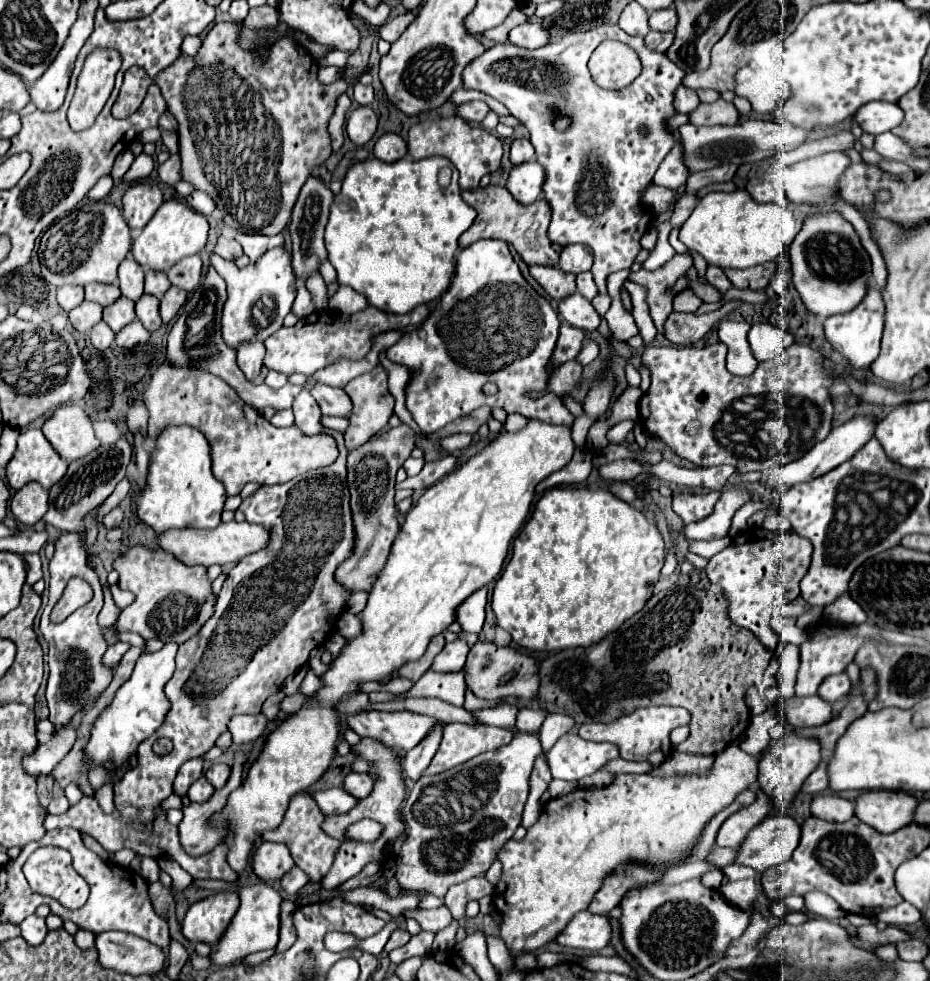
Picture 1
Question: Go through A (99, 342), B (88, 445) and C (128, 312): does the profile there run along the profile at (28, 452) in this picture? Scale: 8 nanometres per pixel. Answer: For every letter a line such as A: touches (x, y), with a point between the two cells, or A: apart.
A: apart
B: touches (53, 447)
C: apart

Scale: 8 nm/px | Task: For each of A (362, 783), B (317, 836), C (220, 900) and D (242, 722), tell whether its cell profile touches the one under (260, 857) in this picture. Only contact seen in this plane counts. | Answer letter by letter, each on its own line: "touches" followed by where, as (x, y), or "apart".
A: apart
B: touches (285, 846)
C: apart
D: apart

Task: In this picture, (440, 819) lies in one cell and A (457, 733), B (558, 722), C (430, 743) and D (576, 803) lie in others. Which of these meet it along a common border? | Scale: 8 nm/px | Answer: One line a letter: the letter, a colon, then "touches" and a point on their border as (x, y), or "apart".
A: touches (469, 759)
B: touches (540, 743)
C: touches (418, 779)
D: touches (501, 847)

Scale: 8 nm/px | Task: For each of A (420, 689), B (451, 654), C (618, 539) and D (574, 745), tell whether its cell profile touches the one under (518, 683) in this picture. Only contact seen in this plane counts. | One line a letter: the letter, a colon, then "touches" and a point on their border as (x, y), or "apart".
A: touches (464, 678)
B: touches (465, 659)
C: touches (519, 647)
D: apart

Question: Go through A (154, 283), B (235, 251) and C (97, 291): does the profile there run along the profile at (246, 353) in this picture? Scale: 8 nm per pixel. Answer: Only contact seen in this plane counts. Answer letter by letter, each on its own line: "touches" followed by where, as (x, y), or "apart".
A: apart
B: apart
C: apart

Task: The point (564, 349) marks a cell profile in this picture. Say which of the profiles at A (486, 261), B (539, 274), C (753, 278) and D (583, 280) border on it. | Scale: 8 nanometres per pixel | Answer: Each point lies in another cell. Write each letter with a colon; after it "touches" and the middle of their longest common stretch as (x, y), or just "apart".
A: touches (555, 345)
B: apart
C: apart
D: apart

